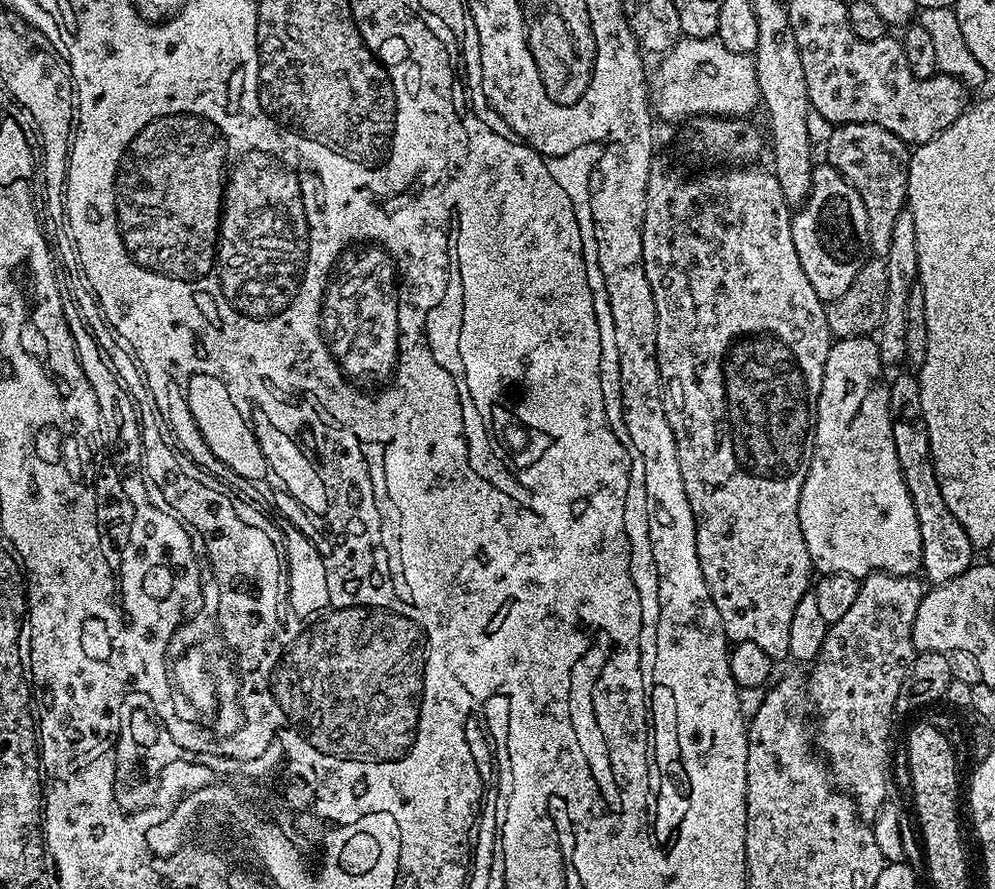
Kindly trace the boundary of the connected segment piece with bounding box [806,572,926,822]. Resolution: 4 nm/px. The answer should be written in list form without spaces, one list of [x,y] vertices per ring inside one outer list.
[[[873,572],[863,577],[858,598],[850,611],[830,625],[822,650],[811,665],[806,696],[812,699],[820,721],[814,724],[814,744],[826,761],[837,788],[856,801],[856,811],[861,820],[872,822],[888,795],[888,735],[892,732],[892,716],[897,715],[898,690],[902,690],[904,675],[918,653],[912,641],[914,614],[926,591],[925,585],[916,581],[915,575],[892,576],[889,572]]]

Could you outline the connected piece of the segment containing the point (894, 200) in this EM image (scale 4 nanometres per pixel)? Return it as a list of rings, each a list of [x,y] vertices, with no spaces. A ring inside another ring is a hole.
[[[850,122],[833,127],[826,143],[827,167],[838,170],[862,198],[868,219],[868,247],[871,255],[882,258],[890,250],[890,237],[894,235],[894,221],[908,203],[909,145],[902,138],[882,130],[870,122]]]

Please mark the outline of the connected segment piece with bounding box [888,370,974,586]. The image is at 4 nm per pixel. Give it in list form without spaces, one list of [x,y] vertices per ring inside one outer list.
[[[903,371],[893,380],[891,377],[888,384],[888,409],[894,430],[894,450],[898,450],[898,466],[902,470],[906,490],[910,490],[914,514],[918,514],[918,530],[922,534],[922,572],[923,575],[928,575],[927,583],[935,586],[950,582],[950,578],[972,567],[974,546],[966,530],[962,530],[962,522],[958,522],[958,518],[950,514],[950,506],[946,506],[942,490],[938,486],[936,471],[931,462],[932,451],[926,418],[922,414],[919,379],[911,371]]]

